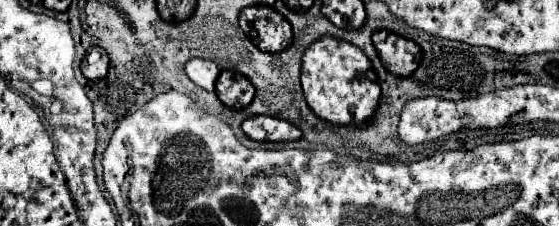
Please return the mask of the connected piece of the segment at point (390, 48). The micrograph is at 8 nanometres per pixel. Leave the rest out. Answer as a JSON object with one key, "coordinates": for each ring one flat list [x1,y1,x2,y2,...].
{"coordinates":[[377,31,373,35,373,45,385,65,385,69,399,77,409,77,419,67,421,49,417,43,403,39,391,31]]}

